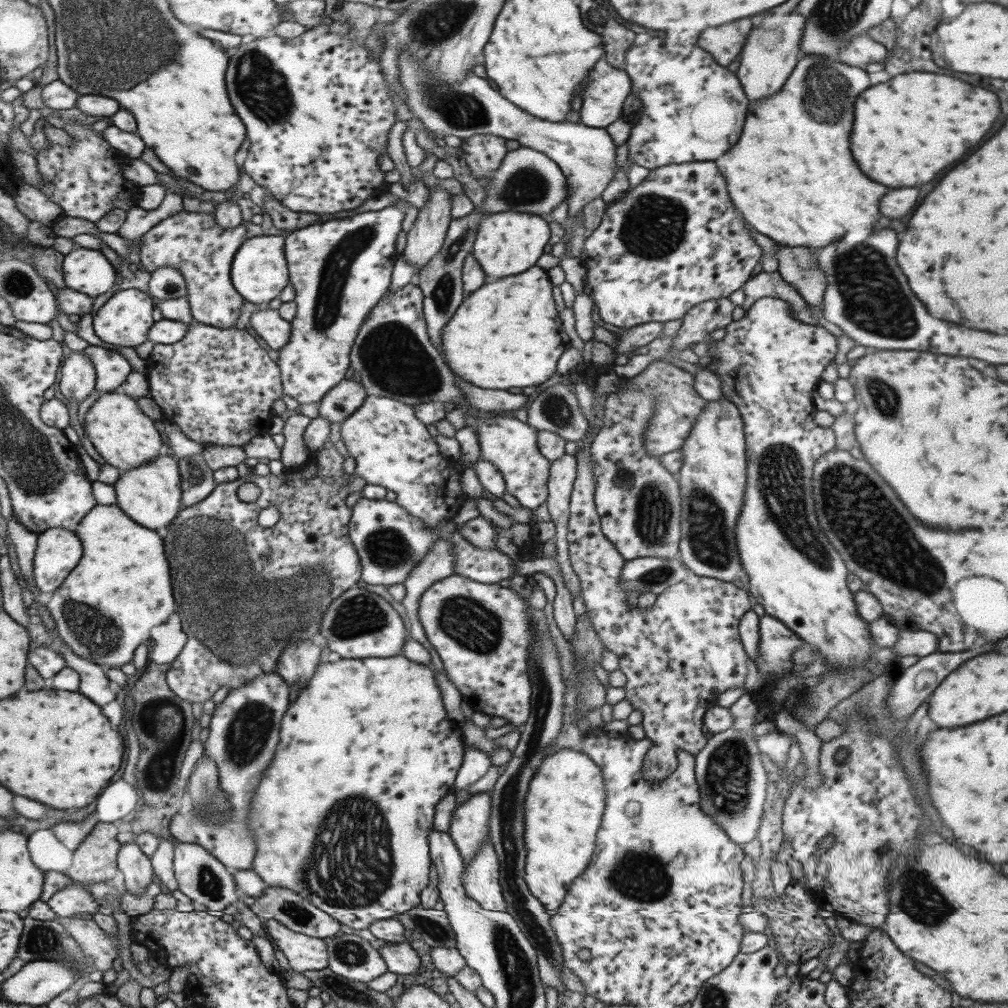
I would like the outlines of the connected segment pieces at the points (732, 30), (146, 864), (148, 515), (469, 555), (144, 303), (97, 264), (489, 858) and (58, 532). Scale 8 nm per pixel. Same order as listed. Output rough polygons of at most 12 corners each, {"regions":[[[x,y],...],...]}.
{"regions":[[[750,18],[708,28],[698,46],[727,67],[742,52]],[[135,843],[122,844],[118,869],[125,890],[142,896],[153,866]],[[178,462],[122,471],[116,504],[158,531],[183,509]],[[460,533],[448,535],[454,574],[482,584],[514,575],[512,559],[482,550]],[[120,290],[92,318],[108,344],[135,348],[148,340],[156,301]],[[75,246],[62,260],[66,286],[110,292],[117,271],[101,250]],[[490,836],[465,864],[465,894],[483,910],[507,911]],[[56,527],[37,535],[34,584],[45,598],[82,554],[82,539]]]}

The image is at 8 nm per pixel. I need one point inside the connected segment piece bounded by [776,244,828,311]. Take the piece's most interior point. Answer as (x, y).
(796, 264)

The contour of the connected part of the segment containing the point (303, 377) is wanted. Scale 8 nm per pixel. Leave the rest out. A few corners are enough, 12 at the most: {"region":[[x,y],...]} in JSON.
{"region":[[408,199],[285,238],[283,395],[321,399],[387,294]]}

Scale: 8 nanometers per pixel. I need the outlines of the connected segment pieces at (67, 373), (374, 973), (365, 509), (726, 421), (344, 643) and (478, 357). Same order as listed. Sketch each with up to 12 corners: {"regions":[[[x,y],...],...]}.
{"regions":[[[72,351],[60,368],[62,395],[80,404],[95,390],[90,355]],[[360,936],[323,939],[328,969],[368,983],[389,971],[380,951]],[[387,499],[352,507],[349,537],[374,586],[404,584],[440,539]],[[707,402],[676,474],[679,558],[737,583],[748,459],[740,411]],[[357,585],[320,634],[342,659],[398,656],[408,636],[382,596]],[[547,271],[490,279],[442,328],[452,373],[546,383],[570,343]]]}

